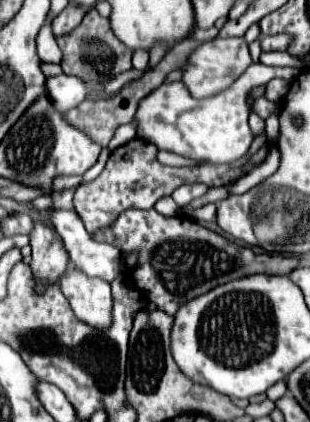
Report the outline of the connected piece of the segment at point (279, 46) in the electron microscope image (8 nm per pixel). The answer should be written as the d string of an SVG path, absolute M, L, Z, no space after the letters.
M271 35L271 37L261 37L261 51L285 51L289 43L287 35Z

